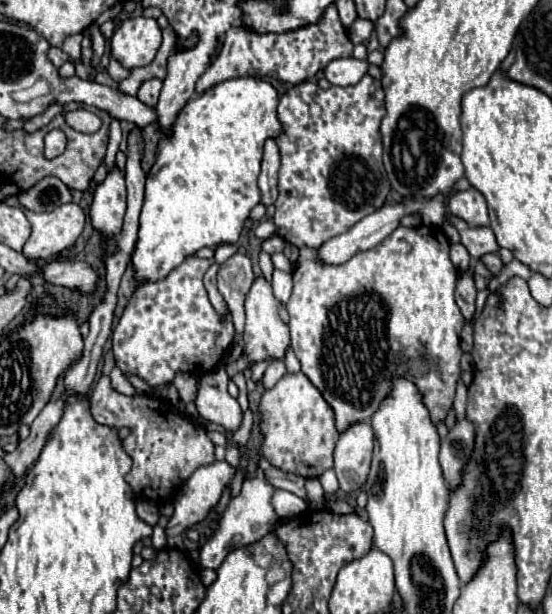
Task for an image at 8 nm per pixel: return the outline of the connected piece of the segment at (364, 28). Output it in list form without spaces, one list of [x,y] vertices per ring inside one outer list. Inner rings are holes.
[[[356,19],[356,23],[354,23],[352,27],[350,27],[348,35],[350,35],[350,39],[352,39],[354,43],[362,43],[364,39],[368,39],[368,37],[370,37],[372,29],[374,29],[372,21],[364,21],[364,19]]]

